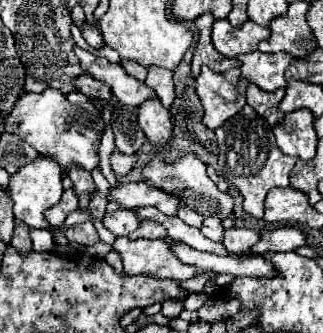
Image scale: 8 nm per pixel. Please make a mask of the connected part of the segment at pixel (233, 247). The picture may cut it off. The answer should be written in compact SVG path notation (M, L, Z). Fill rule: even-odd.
M232 228L224 232L224 246L228 252L250 252L250 248L260 240L260 232L252 228Z

